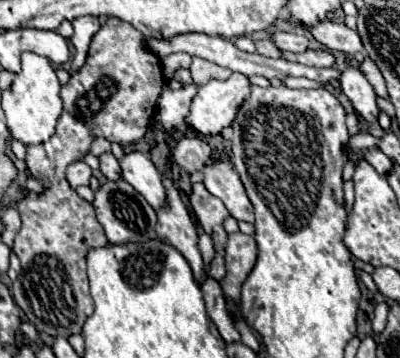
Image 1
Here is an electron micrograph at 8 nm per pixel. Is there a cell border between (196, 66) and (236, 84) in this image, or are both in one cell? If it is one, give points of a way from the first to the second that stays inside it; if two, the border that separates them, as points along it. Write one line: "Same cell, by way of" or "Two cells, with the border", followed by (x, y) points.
Two cells, with the border (200, 88), (203, 85), (205, 85), (205, 83), (208, 83), (213, 79), (227, 80), (229, 79), (229, 77), (231, 77), (232, 72)

